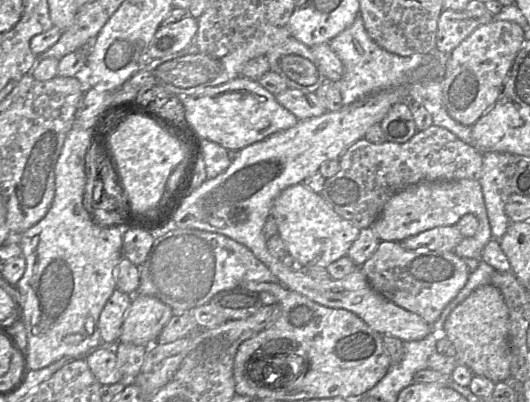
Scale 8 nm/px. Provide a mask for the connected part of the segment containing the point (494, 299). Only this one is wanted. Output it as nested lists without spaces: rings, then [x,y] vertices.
[[[482,285],[458,304],[445,320],[441,336],[448,338],[456,348],[458,363],[467,366],[474,375],[486,377],[495,383],[512,381],[509,310],[496,287]]]

